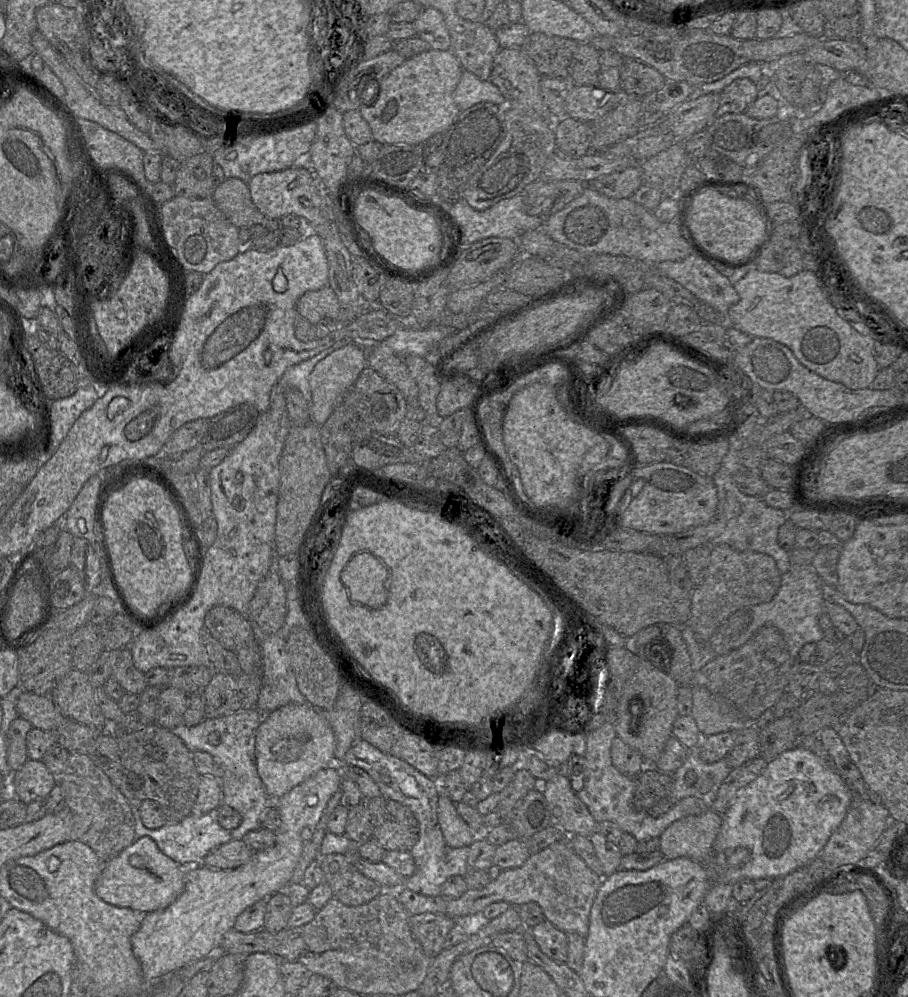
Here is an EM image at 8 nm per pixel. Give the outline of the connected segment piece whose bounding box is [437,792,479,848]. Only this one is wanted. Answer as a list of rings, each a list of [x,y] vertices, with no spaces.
[[[443,792],[438,799],[437,813],[443,836],[450,847],[469,847],[479,836],[458,813],[455,803]]]

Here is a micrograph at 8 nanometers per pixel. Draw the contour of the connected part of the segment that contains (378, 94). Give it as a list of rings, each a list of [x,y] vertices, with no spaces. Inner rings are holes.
[[[429,49],[406,59],[378,81],[375,90],[365,89],[359,112],[369,124],[373,139],[382,145],[417,145],[437,133],[445,133],[461,112],[454,101],[454,91],[462,72],[451,50]]]

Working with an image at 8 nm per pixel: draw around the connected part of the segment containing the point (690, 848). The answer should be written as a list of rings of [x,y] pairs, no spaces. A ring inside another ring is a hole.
[[[712,809],[679,819],[660,835],[659,851],[667,860],[686,857],[710,867],[713,844],[721,826],[722,815]]]

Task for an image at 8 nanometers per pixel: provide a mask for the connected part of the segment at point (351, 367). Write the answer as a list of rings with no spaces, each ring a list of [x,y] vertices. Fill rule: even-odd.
[[[349,343],[320,360],[309,376],[312,393],[311,421],[318,426],[323,425],[367,366],[367,351],[359,343]]]

